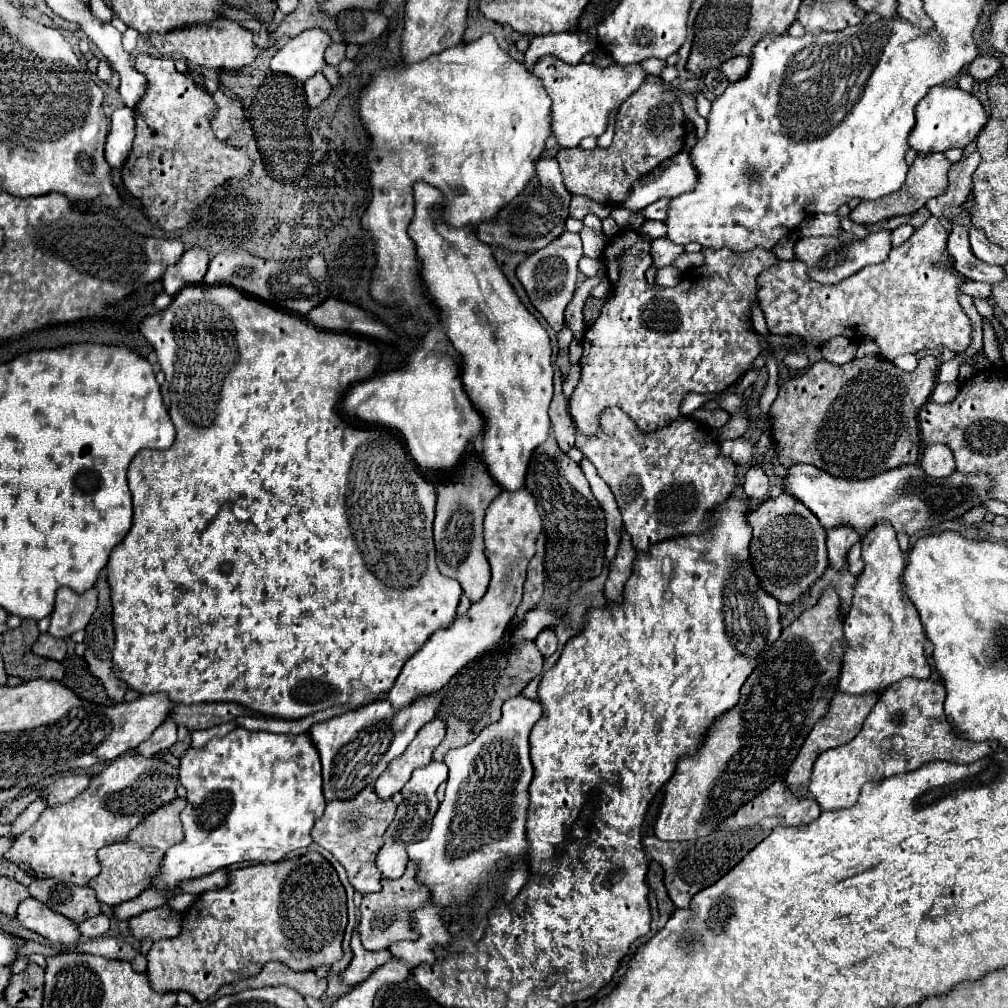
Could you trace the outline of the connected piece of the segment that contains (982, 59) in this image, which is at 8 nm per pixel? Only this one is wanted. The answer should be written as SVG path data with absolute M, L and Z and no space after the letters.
M979 55L979 57L969 65L969 73L971 73L977 81L987 81L987 79L991 79L999 69L1001 69L1001 63L999 63L995 57L987 57L987 55Z

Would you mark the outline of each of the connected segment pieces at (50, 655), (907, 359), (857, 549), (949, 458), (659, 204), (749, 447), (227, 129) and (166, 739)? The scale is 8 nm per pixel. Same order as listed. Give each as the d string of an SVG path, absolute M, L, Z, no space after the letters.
M41 633L39 639L33 643L31 651L39 657L47 657L47 659L53 659L53 661L61 661L67 653L67 645L63 639L57 639L49 633Z
M909 353L909 355L895 357L895 359L893 359L893 365L895 365L895 367L901 367L903 371L909 373L909 371L913 371L913 369L917 367L917 355L911 355L911 353Z
M857 543L857 545L853 545L853 549L849 551L849 571L857 577L857 575L861 575L861 571L863 571L863 567L865 567L865 563L863 563L863 557L861 557L861 545Z
M929 445L921 457L921 469L929 477L949 477L955 471L955 459L947 445Z
M661 199L661 201L655 201L653 205L649 205L649 209L643 209L641 215L645 219L665 219L665 213L667 213L667 203L669 199Z
M747 439L721 441L721 453L731 457L737 465L747 465L753 459L753 443Z
M219 89L213 93L213 99L217 103L217 113L213 117L213 131L215 131L215 135L219 139L229 139L243 125L247 125L247 121L245 121L245 109L241 107L239 101L231 101Z
M167 719L147 741L143 741L137 747L137 751L145 757L151 757L151 755L157 755L159 751L169 749L175 741L177 741L177 723L173 719Z

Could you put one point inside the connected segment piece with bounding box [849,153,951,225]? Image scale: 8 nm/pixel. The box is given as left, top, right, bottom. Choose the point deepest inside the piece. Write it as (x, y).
(927, 178)

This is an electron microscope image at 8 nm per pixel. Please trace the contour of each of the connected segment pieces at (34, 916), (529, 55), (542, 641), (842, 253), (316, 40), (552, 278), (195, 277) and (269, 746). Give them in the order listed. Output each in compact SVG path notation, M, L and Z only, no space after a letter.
M29 897L25 903L17 909L17 921L31 929L51 943L75 943L79 939L79 933L75 929L75 923L71 923L67 917L61 917L59 913L53 913L45 903Z
M585 31L563 32L555 35L541 35L535 37L525 53L525 65L531 67L537 57L553 55L561 61L570 61L571 65L580 63L583 55L595 49L595 37Z
M541 633L541 637L537 637L535 645L543 657L549 657L557 649L557 637L555 637L555 633Z
M847 231L835 235L835 237L805 237L799 239L795 245L795 259L803 261L807 265L807 275L817 283L839 283L847 279L849 275L857 273L859 269L885 261L891 251L889 231L877 231L871 233L865 241L857 241Z
M309 29L289 39L277 55L271 59L271 71L291 75L297 81L305 81L325 67L323 53L331 45L331 37L323 29Z
M563 231L551 245L547 245L541 251L531 253L519 267L517 267L517 279L525 287L531 305L545 317L545 321L555 329L563 329L563 313L567 303L571 301L575 293L575 283L577 283L577 263L581 259L581 237L577 233Z
M203 247L187 249L181 259L171 265L163 275L163 287L167 295L177 295L185 285L201 285L209 267L209 251Z
M233 729L225 737L211 739L201 749L187 749L179 765L179 783L187 789L187 805L181 811L183 841L167 849L161 859L159 873L149 889L161 895L171 893L181 883L215 873L217 869L243 863L273 863L285 859L291 851L311 843L311 827L325 811L321 791L321 759L309 735L273 735L267 731Z

